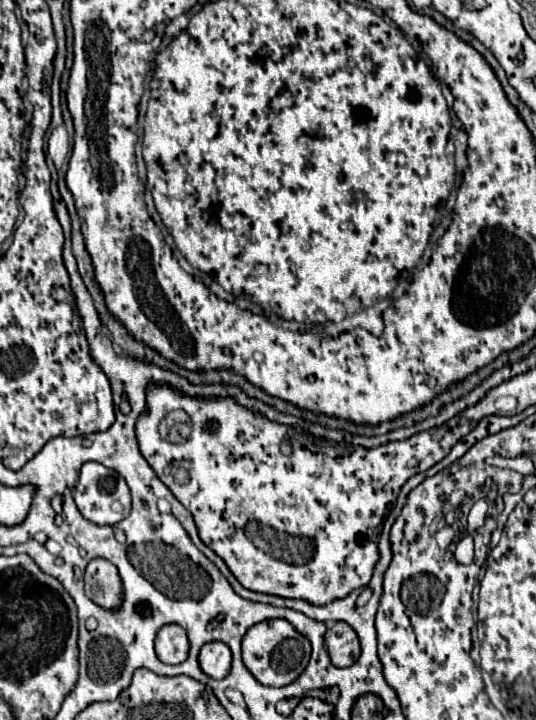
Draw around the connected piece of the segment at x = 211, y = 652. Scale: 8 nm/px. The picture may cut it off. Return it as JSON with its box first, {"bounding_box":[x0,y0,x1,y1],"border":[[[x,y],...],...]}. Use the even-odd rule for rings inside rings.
{"bounding_box":[199,643,231,679],"border":[[[207,643],[201,647],[199,653],[199,665],[201,669],[213,677],[213,679],[223,679],[229,669],[231,669],[231,651],[225,643]]]}

